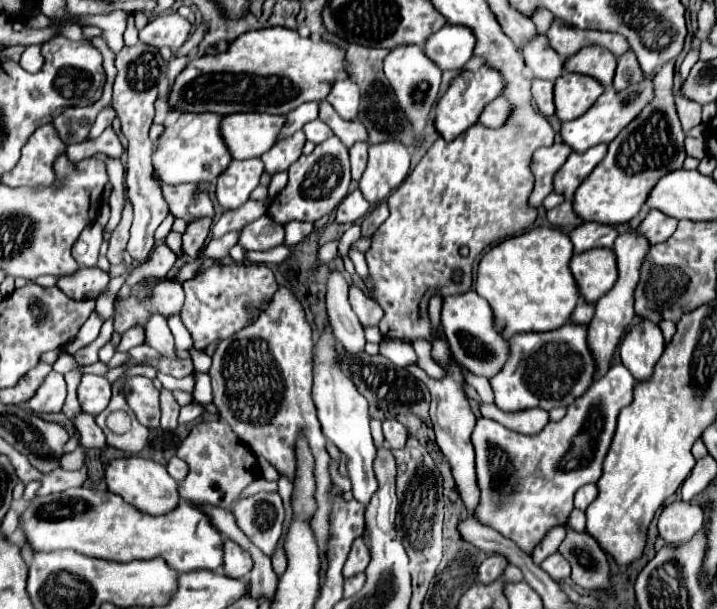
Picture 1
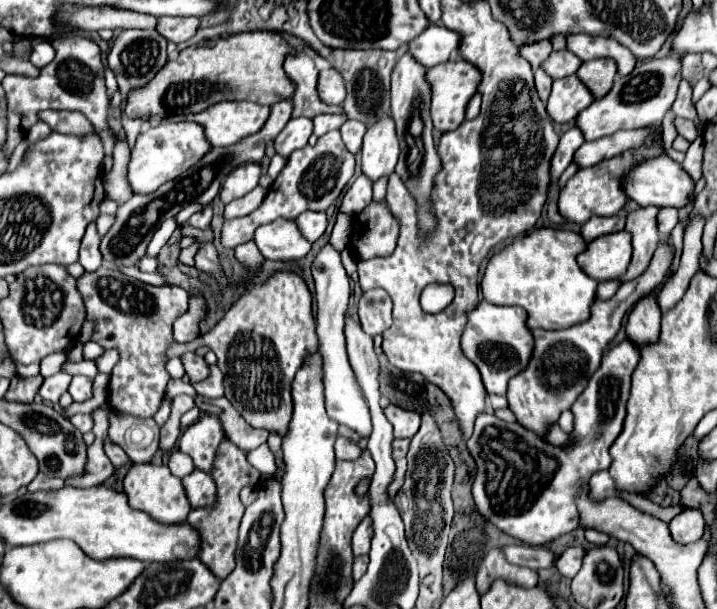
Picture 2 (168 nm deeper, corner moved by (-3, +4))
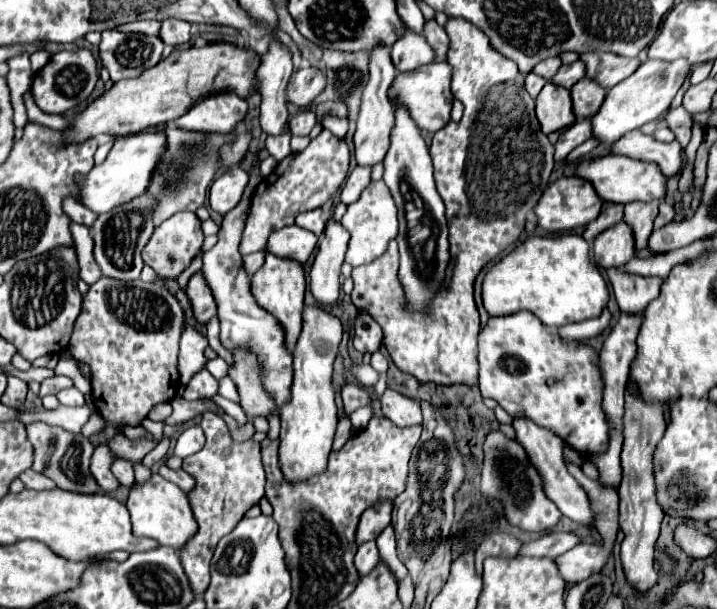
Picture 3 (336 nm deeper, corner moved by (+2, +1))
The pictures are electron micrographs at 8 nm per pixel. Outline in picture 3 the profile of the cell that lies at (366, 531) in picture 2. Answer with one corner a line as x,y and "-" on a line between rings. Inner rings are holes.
378,501
372,507
368,507
362,517
360,517
360,525
356,531
356,541
364,543
364,541
372,541
380,535
380,531
390,523
390,513
392,513
392,501

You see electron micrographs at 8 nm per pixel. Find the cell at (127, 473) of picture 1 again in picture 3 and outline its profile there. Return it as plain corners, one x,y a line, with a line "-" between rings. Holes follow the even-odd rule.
154,473
148,479
148,483
144,483
142,487
132,487
126,507
130,511
132,533
136,537
152,537
160,545
168,545
168,547
180,551
196,535
198,525
192,517
192,509
188,505
186,493
178,485
160,477
158,473

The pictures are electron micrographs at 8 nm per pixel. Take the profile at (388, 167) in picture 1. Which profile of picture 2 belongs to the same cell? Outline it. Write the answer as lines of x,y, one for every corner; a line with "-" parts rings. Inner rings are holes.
379,120
367,130
363,138
363,174
377,182
383,176
395,172
399,160
399,142
395,134
393,120

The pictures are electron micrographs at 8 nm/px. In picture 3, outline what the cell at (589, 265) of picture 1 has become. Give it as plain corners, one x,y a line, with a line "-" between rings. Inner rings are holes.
620,221
616,227
608,227
608,231
602,231
594,239
592,253
596,265
604,269
622,267
636,255
632,229
624,221

